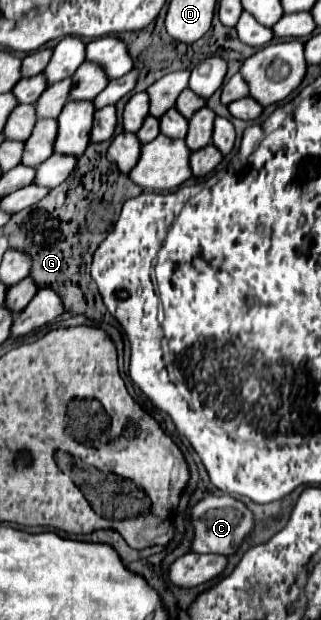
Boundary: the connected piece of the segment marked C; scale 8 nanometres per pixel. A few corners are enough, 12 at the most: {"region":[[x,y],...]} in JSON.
{"region":[[231,495],[193,507],[193,553],[237,551],[253,529],[251,511]]}

